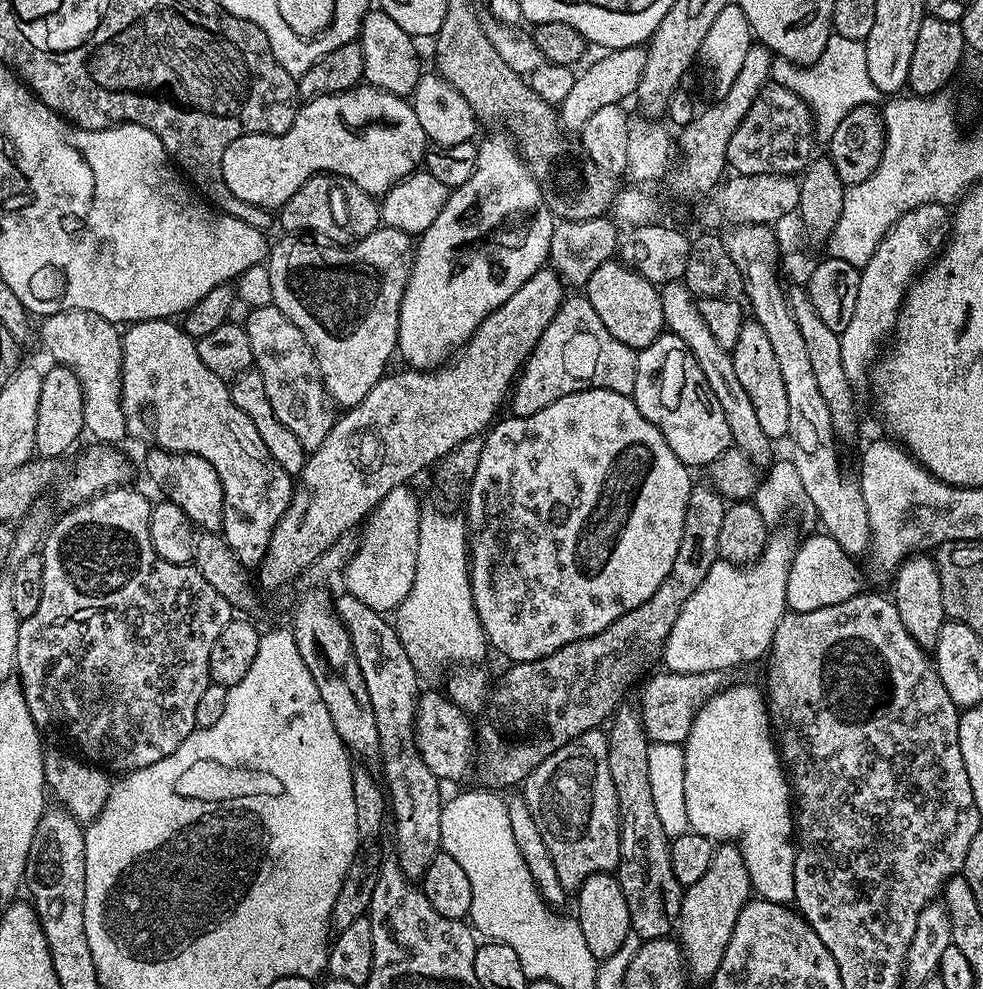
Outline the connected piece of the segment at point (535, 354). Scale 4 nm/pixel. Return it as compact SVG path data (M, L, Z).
M569 295L524 363L510 393L511 415L538 414L538 410L546 410L550 402L558 402L558 398L566 394L591 388L605 388L631 396L636 377L636 353L637 349L626 346L626 342L618 342L618 338L606 330L587 296Z

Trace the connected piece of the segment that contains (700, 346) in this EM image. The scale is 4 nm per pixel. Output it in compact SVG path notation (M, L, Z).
M683 282L663 285L660 288L660 297L662 298L662 312L667 331L682 338L682 342L686 342L690 354L694 354L698 366L702 366L702 374L706 374L706 382L710 386L710 390L714 390L714 396L722 405L722 410L726 413L726 422L730 422L733 445L741 448L756 465L771 465L774 460L774 455L772 456L774 441L766 436L761 423L758 422L750 397L746 395L746 389L742 387L742 382L734 370L731 351L718 346L714 334L710 334L710 326L706 326L706 321L702 319L697 297L692 295Z

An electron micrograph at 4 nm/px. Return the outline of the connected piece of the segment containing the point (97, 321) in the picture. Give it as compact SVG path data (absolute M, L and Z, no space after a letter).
M66 310L65 312L59 312L53 316L43 317L41 328L38 328L38 334L40 330L40 340L44 343L44 348L53 356L57 365L63 366L71 370L72 373L78 378L78 382L82 386L82 394L84 395L84 432L87 435L92 435L93 441L101 444L107 444L109 446L119 445L120 439L125 439L128 436L128 427L126 426L126 418L124 417L124 411L122 410L122 402L120 401L120 387L122 386L122 332L117 325L111 324L106 318L102 318L98 314L94 314L90 310Z

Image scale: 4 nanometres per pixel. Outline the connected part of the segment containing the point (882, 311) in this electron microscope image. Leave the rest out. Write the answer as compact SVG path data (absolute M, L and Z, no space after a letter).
M923 204L914 210L910 210L893 228L887 232L864 267L860 269L860 282L858 286L858 303L854 309L854 318L850 318L850 326L840 333L840 345L842 346L842 364L846 366L846 378L850 378L853 386L865 383L874 361L881 355L885 347L884 339L891 337L896 331L896 324L900 320L900 310L904 306L904 300L908 297L908 290L920 273L936 259L950 236L950 212L943 204Z

